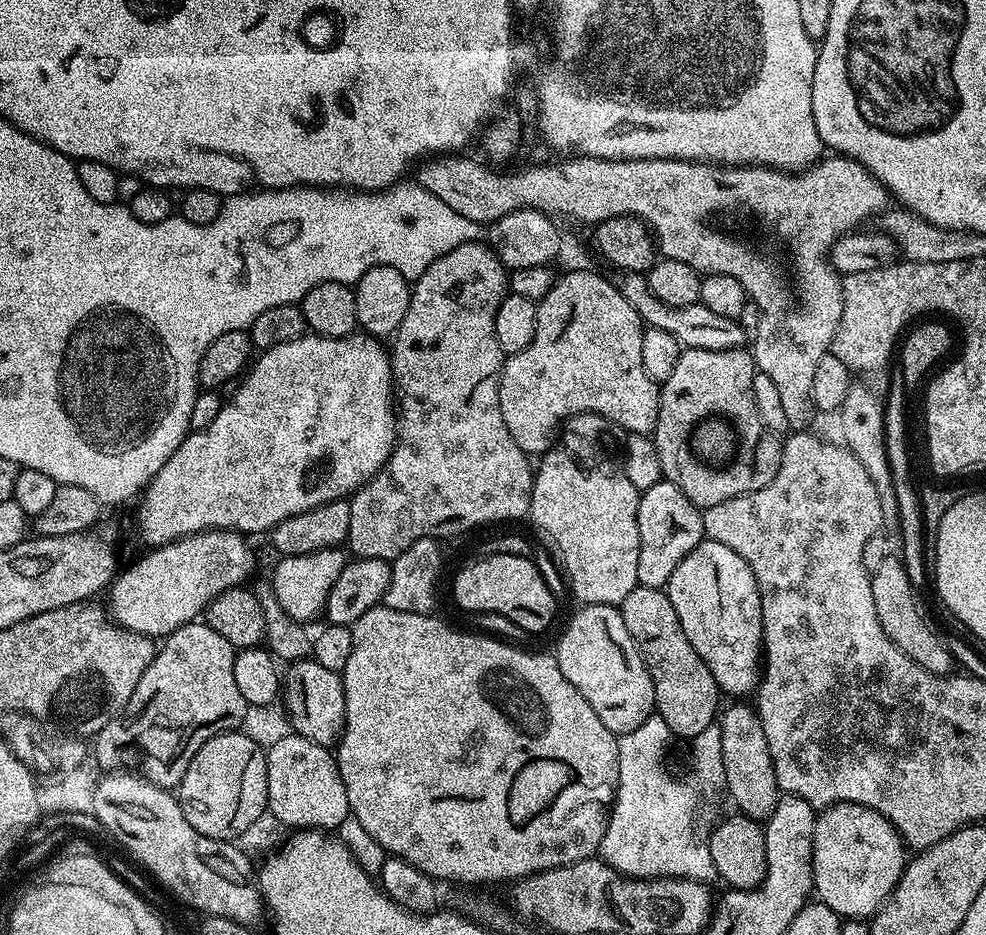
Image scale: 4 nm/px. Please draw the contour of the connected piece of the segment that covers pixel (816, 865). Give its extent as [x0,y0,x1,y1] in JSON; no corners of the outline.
[812,804,906,918]

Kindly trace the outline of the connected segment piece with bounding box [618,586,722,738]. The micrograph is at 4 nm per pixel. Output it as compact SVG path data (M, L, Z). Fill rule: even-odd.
M637 586L618 607L654 682L655 715L670 726L673 737L691 738L702 734L702 730L717 719L722 693L714 682L714 674L710 674L710 666L706 666L706 662L698 658L698 650L690 646L690 638L686 638L682 622L678 614L674 614L674 606L670 606L667 591Z

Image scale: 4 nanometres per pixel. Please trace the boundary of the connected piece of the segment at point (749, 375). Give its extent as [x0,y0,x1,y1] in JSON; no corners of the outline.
[654,347,782,510]

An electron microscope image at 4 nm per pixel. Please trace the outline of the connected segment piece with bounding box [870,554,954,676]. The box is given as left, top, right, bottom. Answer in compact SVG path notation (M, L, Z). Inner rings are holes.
M899 555L888 556L880 560L870 572L870 594L874 594L874 610L878 610L878 622L886 630L886 638L894 642L911 660L918 662L926 670L939 676L947 676L953 671L954 661L947 643L936 633L930 617L924 613L924 604L916 597L917 585L912 584L904 563Z

